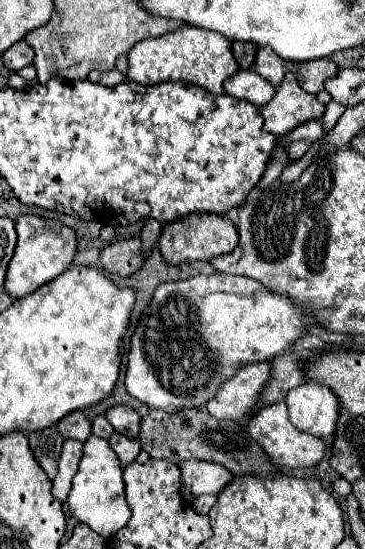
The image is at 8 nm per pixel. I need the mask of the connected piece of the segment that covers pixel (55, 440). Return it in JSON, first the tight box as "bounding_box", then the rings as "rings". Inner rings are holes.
{"bounding_box":[28,426,64,480],"rings":[[[50,426],[44,430],[30,432],[28,440],[30,440],[30,448],[32,448],[38,464],[44,468],[44,472],[52,480],[58,472],[58,458],[62,452],[64,438],[58,434],[56,426]]]}

